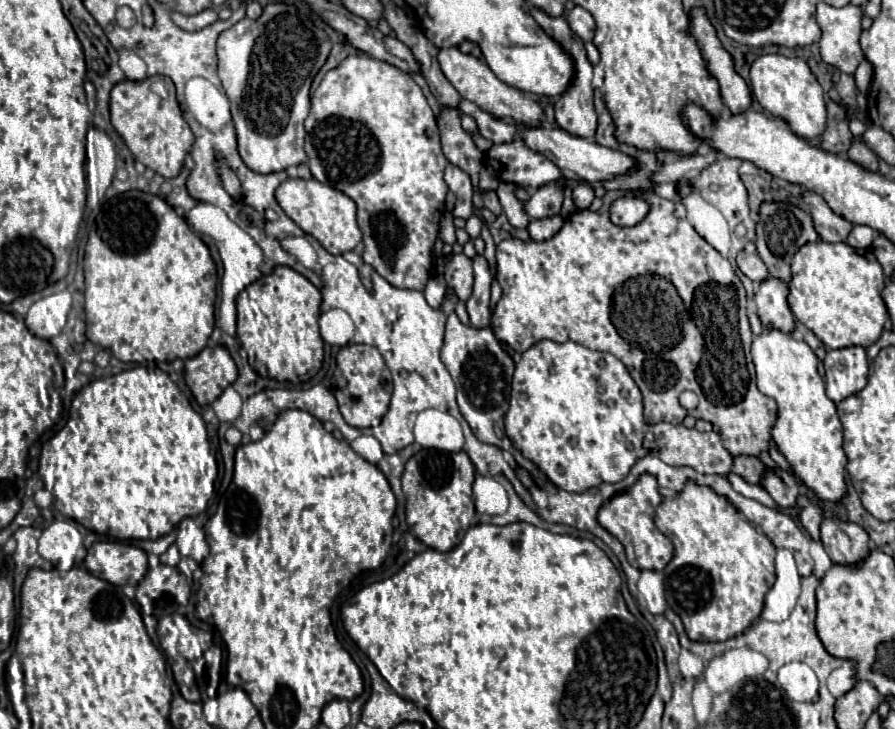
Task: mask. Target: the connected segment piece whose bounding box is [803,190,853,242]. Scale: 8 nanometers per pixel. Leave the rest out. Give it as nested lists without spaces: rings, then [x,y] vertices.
[[[805,190],[803,202],[809,206],[813,228],[823,242],[845,242],[847,240],[847,234],[853,224],[847,222],[843,216],[835,214],[819,194]]]

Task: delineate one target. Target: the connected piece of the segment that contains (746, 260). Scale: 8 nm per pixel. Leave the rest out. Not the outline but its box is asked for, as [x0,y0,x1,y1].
[737,242,767,282]

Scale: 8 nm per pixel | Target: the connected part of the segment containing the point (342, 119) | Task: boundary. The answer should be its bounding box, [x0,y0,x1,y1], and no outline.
[305,54,449,292]

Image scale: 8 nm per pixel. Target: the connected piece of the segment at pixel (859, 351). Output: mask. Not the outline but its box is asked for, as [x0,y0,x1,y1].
[823,346,869,402]

